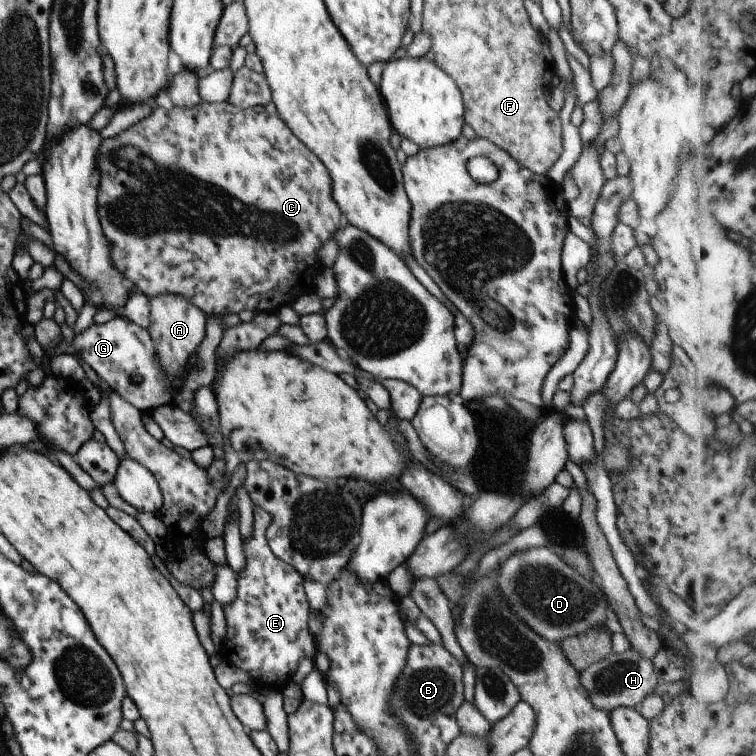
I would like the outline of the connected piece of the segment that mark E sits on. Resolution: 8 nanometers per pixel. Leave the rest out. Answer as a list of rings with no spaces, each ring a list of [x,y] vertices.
[[[254,507],[254,533],[250,540],[242,540],[246,554],[246,567],[237,574],[238,593],[231,604],[224,606],[226,637],[220,649],[220,657],[226,663],[241,669],[254,682],[254,687],[278,685],[283,687],[295,678],[299,663],[318,654],[315,639],[310,635],[308,620],[311,609],[306,599],[304,578],[286,562],[280,561],[270,549],[266,530],[271,524],[271,515]]]

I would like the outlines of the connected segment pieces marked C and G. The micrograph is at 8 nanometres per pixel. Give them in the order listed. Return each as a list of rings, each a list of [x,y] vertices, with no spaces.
[[[166,98],[162,103],[157,103],[153,112],[137,124],[114,137],[102,139],[96,167],[99,171],[97,214],[104,237],[110,244],[112,261],[117,270],[130,282],[134,290],[148,298],[163,293],[182,295],[207,316],[238,315],[244,310],[277,315],[283,306],[292,306],[301,295],[316,292],[314,264],[321,264],[315,258],[316,252],[322,248],[324,242],[332,238],[344,222],[332,197],[332,180],[326,166],[296,138],[279,116],[272,116],[261,108],[244,110],[229,103],[206,102],[185,108],[173,105]]]
[[[122,315],[106,324],[94,323],[80,334],[65,331],[62,338],[64,339],[61,339],[51,352],[47,352],[48,355],[79,356],[79,359],[88,364],[111,391],[116,392],[126,403],[141,412],[152,413],[160,406],[175,403],[178,400],[179,389],[182,389],[181,385],[184,385],[186,378],[196,368],[198,360],[195,351],[185,364],[185,371],[169,385],[169,374],[162,367],[159,368],[159,357],[149,331]]]

